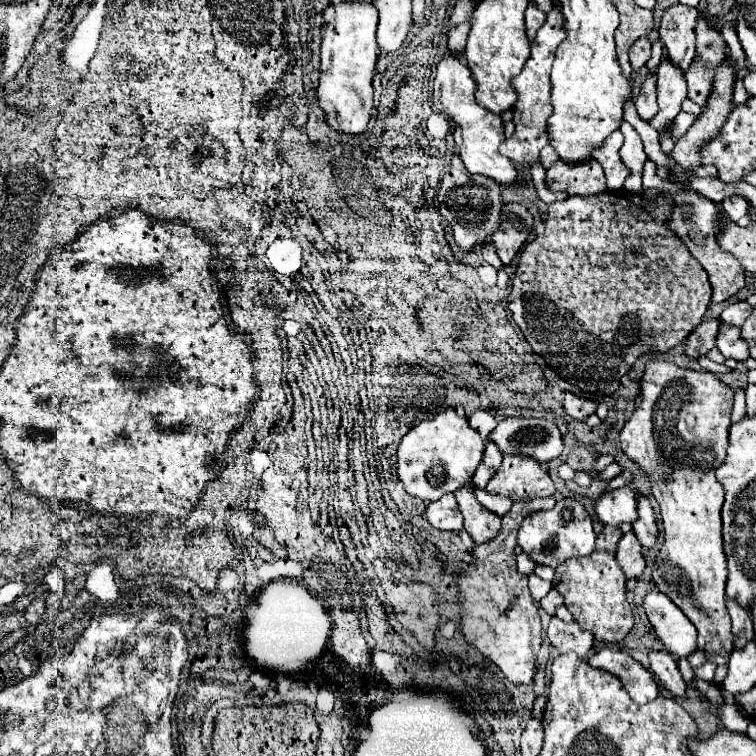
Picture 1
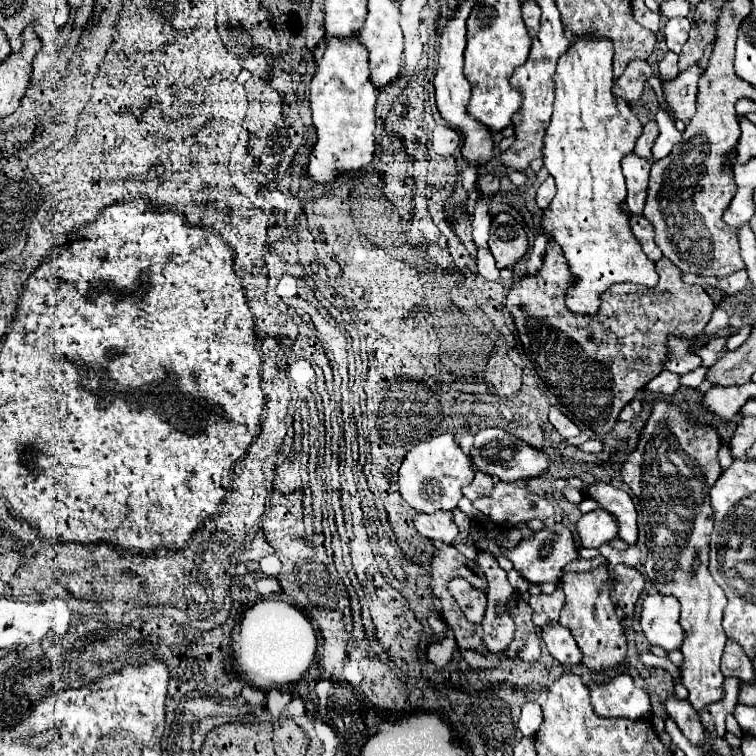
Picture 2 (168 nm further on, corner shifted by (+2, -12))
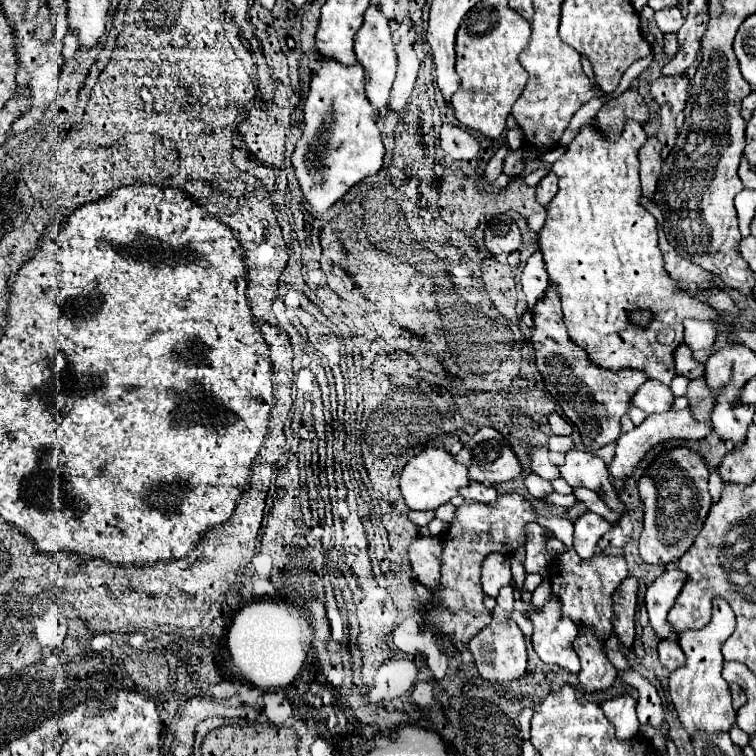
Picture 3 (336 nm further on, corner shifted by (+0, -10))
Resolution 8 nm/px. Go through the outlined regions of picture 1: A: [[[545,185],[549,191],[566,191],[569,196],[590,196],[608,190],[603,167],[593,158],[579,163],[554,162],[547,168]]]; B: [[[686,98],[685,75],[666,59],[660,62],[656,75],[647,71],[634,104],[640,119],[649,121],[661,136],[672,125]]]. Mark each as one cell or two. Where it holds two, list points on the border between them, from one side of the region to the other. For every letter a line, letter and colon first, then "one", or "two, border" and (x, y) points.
A: one
B: two, border (656, 75), (656, 103), (658, 108), (649, 121)

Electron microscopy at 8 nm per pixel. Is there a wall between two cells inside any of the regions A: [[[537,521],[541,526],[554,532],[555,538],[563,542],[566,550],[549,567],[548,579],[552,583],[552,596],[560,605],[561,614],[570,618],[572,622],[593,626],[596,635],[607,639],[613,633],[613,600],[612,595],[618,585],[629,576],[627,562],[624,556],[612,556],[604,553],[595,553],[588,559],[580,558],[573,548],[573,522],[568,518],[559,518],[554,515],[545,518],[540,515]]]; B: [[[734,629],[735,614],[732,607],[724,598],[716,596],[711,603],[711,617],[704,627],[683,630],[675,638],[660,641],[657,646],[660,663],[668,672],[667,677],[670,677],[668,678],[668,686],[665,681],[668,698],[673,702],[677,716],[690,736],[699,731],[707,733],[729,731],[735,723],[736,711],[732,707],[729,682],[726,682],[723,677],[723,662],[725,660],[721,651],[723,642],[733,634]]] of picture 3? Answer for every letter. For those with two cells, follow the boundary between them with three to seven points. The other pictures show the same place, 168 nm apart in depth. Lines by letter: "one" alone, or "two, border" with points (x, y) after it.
A: one
B: two, border (675, 637), (676, 643), (684, 655), (684, 662), (668, 673)

